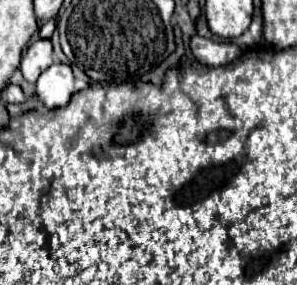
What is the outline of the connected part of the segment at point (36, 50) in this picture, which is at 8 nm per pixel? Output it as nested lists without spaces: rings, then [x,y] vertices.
[[[36,40],[28,46],[26,54],[22,56],[20,70],[28,82],[36,82],[38,76],[52,64],[52,44],[50,40]]]

